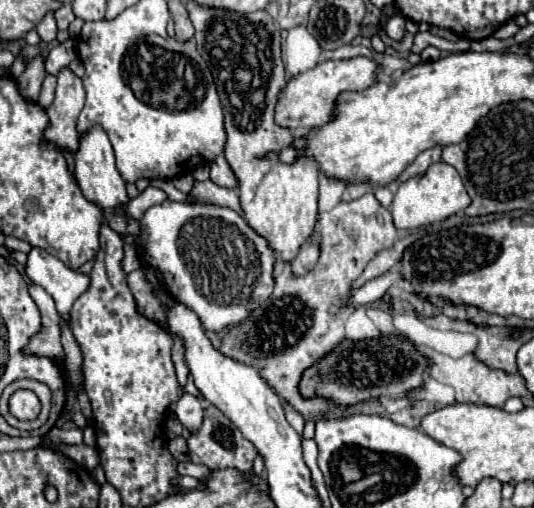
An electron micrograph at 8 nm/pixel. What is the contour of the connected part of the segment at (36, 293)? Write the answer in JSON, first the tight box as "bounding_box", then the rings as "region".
{"bounding_box":[27,284,65,362],"region":[[[29,284],[29,294],[31,298],[35,300],[35,304],[39,306],[41,310],[41,318],[43,318],[43,332],[37,334],[27,350],[29,352],[35,352],[35,354],[43,354],[43,356],[51,356],[59,362],[65,360],[63,356],[63,348],[61,348],[61,342],[59,342],[59,314],[57,314],[57,308],[55,308],[55,302],[51,300],[51,296],[39,288],[37,284]]]}

